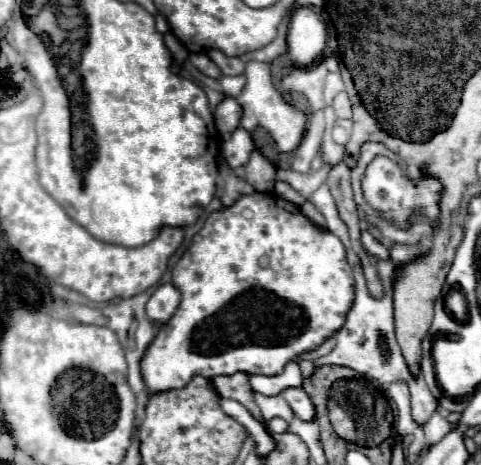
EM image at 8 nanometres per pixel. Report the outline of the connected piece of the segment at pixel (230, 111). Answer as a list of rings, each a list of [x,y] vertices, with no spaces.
[[[227,97],[225,101],[221,101],[217,105],[215,123],[217,123],[217,129],[219,129],[223,139],[229,139],[231,133],[237,129],[237,125],[239,125],[239,103],[235,103],[233,97]]]

